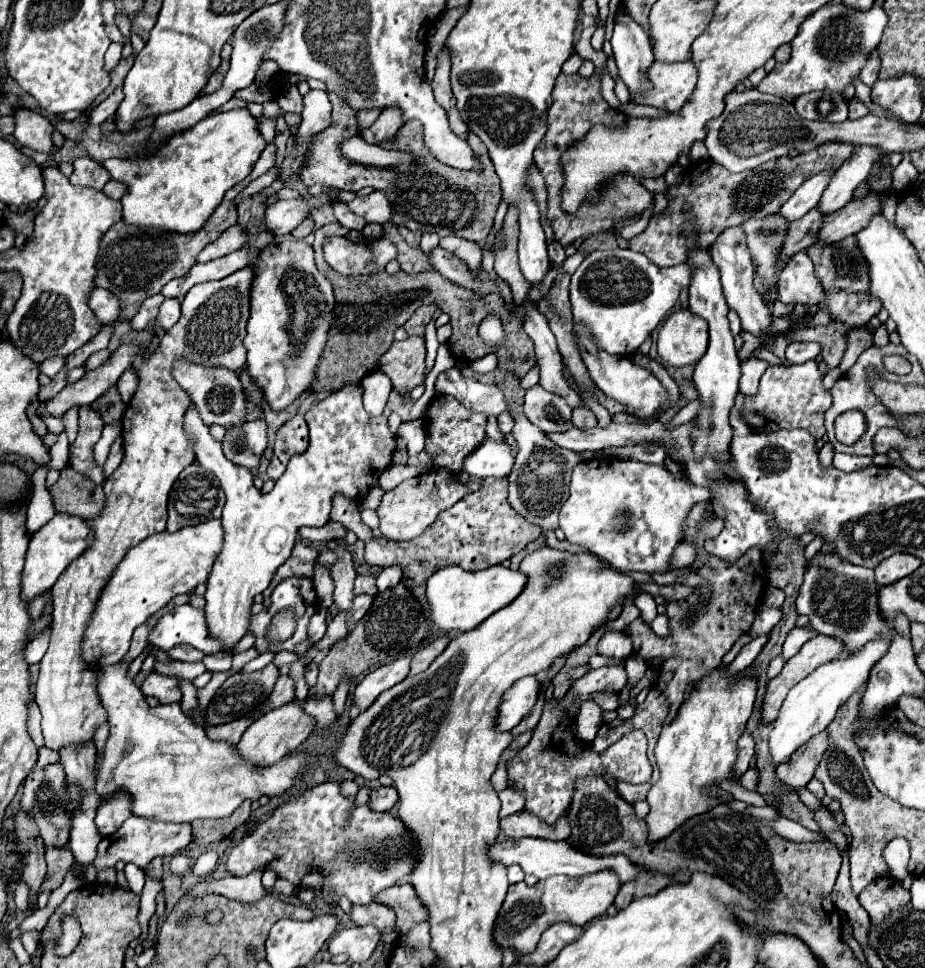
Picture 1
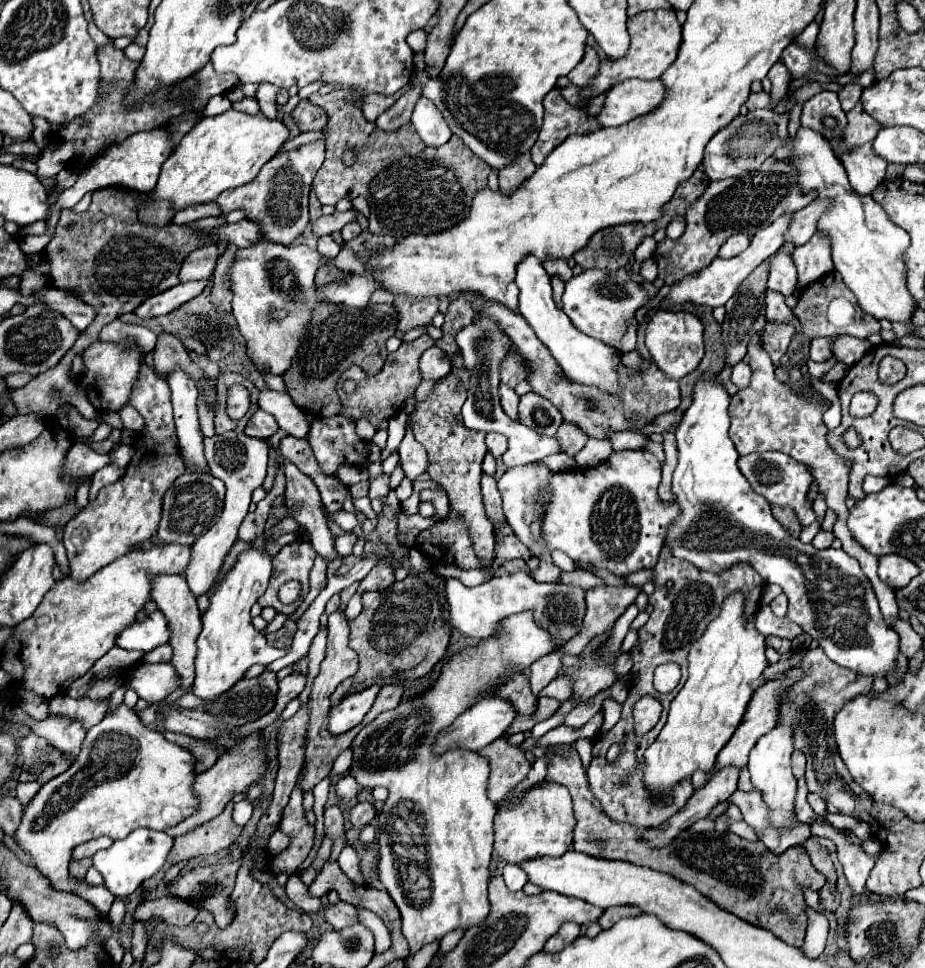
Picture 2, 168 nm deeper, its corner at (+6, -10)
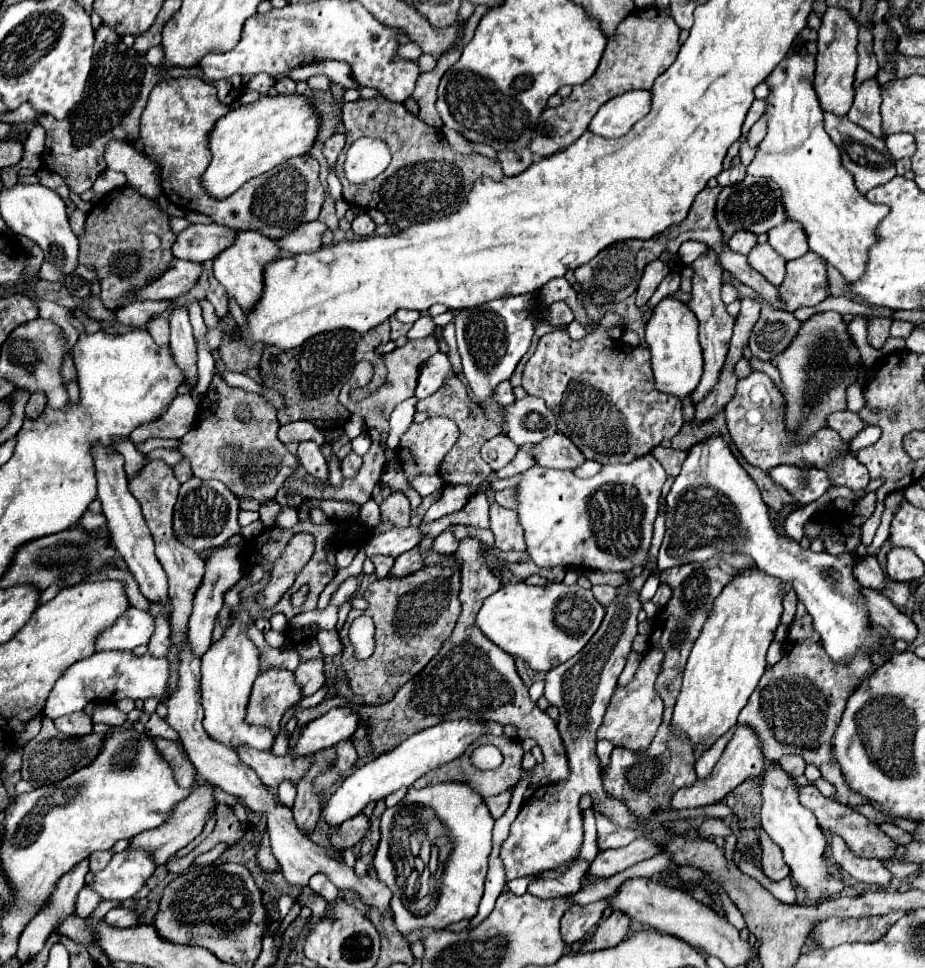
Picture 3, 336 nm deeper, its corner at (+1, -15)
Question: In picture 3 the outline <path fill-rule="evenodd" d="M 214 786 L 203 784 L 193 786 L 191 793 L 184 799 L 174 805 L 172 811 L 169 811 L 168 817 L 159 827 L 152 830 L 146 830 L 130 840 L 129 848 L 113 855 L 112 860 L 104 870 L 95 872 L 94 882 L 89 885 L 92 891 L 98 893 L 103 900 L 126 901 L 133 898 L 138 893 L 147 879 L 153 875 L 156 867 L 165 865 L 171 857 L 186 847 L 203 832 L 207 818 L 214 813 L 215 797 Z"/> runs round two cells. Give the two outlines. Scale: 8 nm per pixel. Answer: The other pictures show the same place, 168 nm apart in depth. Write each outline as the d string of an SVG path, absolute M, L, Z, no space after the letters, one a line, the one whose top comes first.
M203 784L200 786L193 786L191 793L184 799L174 805L172 811L169 811L168 817L161 823L159 827L152 830L146 830L139 835L134 836L130 840L129 848L131 850L144 850L149 854L153 864L156 866L165 865L171 857L180 851L182 847L186 847L188 843L193 841L203 832L203 828L207 818L214 813L215 797L214 786L210 784Z
M126 848L121 853L114 854L104 870L95 872L94 882L89 887L92 891L98 893L103 900L115 900L120 903L130 898L134 899L134 895L144 887L147 879L153 875L152 873L154 873L156 867L152 859L149 858L149 854L145 853L144 850Z

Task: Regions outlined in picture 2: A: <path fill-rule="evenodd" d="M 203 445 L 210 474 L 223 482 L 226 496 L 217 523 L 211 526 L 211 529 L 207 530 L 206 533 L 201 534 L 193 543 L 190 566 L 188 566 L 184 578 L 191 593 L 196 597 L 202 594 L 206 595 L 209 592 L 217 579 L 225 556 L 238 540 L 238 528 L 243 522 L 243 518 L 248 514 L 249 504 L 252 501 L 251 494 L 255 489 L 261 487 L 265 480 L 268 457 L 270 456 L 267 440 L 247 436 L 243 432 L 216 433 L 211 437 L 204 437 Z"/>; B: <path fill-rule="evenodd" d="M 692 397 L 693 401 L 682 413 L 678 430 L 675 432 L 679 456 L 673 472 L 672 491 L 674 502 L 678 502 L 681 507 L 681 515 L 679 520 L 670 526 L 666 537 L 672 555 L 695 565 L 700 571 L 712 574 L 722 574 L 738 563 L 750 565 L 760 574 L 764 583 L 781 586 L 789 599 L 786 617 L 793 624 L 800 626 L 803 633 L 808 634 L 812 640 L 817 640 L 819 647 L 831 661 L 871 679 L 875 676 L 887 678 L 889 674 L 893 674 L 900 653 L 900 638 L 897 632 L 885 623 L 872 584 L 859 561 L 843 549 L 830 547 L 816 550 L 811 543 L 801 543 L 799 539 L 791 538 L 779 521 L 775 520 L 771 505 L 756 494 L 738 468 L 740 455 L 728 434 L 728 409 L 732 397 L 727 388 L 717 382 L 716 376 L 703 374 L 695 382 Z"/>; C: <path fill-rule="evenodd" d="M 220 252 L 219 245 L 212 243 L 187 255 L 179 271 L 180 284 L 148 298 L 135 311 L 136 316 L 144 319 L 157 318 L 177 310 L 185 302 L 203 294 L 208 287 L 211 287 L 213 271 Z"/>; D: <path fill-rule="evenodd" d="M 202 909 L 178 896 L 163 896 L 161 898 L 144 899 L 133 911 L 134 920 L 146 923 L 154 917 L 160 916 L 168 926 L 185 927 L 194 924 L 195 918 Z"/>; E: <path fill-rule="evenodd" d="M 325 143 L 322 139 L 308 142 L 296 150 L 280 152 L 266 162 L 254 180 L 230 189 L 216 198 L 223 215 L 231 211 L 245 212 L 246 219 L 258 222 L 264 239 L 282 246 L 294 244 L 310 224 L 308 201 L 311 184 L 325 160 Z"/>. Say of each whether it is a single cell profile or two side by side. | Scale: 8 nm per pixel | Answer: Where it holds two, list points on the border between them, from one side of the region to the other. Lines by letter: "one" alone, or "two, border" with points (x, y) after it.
A: one
B: one
C: two, border (210, 280), (205, 278), (180, 282)
D: one
E: one

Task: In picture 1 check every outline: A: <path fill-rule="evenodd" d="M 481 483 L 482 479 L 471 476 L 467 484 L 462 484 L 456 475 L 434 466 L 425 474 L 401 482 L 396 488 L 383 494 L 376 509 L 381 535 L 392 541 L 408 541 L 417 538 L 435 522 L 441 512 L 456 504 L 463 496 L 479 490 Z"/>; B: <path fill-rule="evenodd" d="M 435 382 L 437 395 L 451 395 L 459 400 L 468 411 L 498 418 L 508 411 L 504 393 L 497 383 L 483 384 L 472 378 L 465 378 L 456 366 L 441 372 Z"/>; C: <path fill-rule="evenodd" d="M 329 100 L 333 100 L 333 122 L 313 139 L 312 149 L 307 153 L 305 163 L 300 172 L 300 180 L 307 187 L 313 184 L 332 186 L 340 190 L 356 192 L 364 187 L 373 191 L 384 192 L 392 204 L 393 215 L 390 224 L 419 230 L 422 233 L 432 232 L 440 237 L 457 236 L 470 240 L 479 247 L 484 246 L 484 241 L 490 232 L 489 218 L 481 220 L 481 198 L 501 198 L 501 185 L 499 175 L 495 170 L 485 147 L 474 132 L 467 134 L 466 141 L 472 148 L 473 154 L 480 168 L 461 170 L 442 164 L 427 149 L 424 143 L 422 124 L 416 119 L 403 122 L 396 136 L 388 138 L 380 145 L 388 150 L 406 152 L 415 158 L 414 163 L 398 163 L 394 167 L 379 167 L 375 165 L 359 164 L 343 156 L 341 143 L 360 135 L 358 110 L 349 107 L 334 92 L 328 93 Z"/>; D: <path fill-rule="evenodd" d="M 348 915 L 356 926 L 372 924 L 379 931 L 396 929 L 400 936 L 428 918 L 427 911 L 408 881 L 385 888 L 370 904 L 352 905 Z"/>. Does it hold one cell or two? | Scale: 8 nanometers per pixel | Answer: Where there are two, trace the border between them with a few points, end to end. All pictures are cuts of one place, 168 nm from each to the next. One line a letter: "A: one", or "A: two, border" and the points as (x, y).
A: one
B: one
C: one
D: two, border (373, 901), (384, 904), (394, 911), (395, 928)

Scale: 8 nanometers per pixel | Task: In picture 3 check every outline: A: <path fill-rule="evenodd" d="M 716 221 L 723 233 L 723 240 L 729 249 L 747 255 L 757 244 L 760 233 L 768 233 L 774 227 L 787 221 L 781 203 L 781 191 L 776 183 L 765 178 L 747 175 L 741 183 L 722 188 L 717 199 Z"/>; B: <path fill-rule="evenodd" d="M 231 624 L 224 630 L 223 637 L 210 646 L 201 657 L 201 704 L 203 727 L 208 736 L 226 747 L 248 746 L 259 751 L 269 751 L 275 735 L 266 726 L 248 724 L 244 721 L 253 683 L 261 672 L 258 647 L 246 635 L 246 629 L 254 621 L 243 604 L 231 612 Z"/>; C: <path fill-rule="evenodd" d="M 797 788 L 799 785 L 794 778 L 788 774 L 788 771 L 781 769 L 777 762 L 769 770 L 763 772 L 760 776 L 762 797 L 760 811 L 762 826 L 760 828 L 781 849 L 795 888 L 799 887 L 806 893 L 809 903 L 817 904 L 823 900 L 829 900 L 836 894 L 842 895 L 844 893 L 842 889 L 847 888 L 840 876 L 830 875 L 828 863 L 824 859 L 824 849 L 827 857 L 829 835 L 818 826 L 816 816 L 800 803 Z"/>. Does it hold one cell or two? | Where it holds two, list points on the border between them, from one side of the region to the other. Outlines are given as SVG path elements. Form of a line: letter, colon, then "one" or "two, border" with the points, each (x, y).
A: two, border (757, 236), (749, 230), (740, 229), (728, 241)
B: one
C: one

